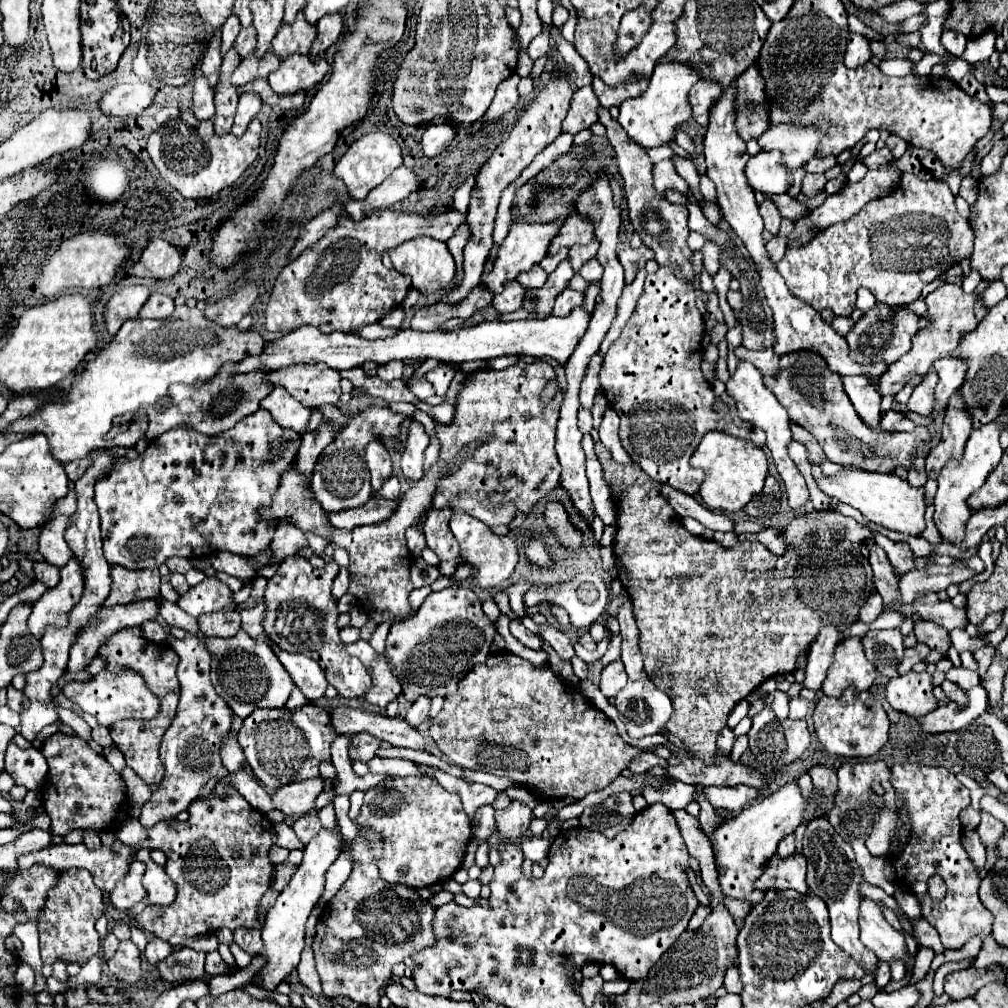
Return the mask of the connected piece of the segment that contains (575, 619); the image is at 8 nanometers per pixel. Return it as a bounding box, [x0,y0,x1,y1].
[524,575,608,627]

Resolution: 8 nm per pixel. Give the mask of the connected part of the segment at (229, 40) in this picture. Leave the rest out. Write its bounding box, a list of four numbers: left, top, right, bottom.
[222,15,240,55]

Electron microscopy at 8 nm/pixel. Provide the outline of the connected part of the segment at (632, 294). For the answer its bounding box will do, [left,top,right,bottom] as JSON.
[600,269,646,355]

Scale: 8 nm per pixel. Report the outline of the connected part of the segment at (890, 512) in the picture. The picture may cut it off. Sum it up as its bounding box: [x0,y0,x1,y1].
[818,471,926,537]

